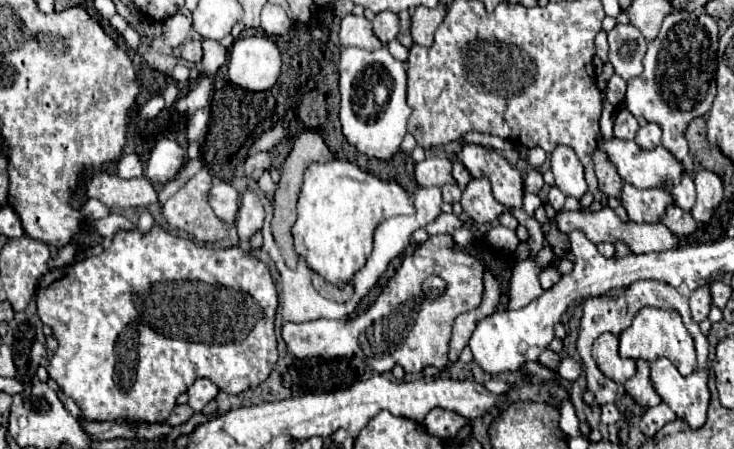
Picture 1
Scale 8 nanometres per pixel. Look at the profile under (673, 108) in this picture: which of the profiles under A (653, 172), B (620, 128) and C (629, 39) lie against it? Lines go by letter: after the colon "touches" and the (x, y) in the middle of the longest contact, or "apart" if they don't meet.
A: touches (674, 157)
B: touches (631, 113)
C: touches (641, 62)

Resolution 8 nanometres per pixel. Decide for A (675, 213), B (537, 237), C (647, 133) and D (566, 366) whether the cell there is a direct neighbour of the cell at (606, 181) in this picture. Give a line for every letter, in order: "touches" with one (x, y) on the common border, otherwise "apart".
A: apart
B: apart
C: apart
D: apart

